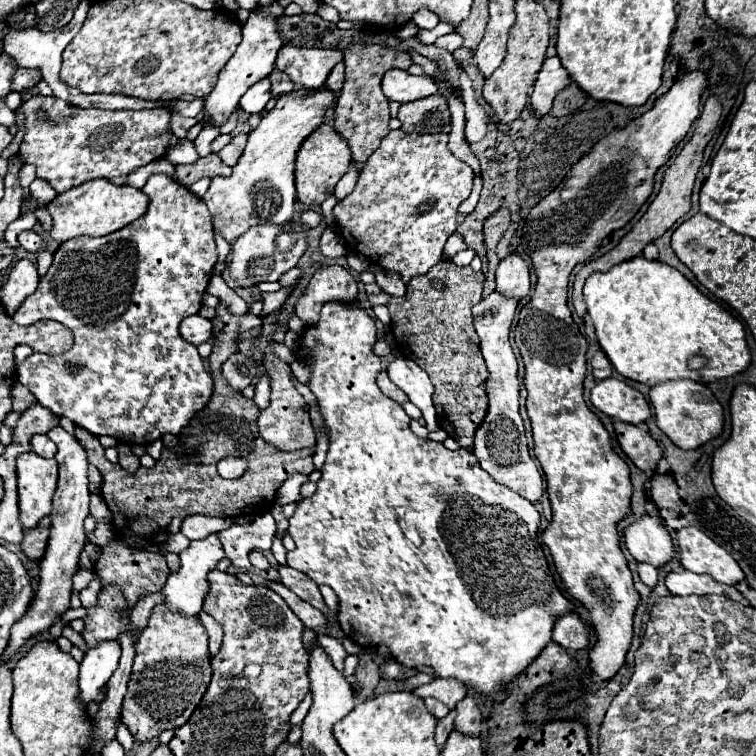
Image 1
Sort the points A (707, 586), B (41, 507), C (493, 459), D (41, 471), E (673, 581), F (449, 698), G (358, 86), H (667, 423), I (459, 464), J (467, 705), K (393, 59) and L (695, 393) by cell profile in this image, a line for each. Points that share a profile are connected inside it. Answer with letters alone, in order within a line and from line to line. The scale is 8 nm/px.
A E
B D
C
F
G K
H L
I
J

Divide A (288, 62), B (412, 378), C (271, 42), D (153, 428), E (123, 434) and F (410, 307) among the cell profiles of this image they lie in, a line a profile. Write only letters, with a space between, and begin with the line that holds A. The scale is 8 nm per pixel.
A
B
C
D E
F

